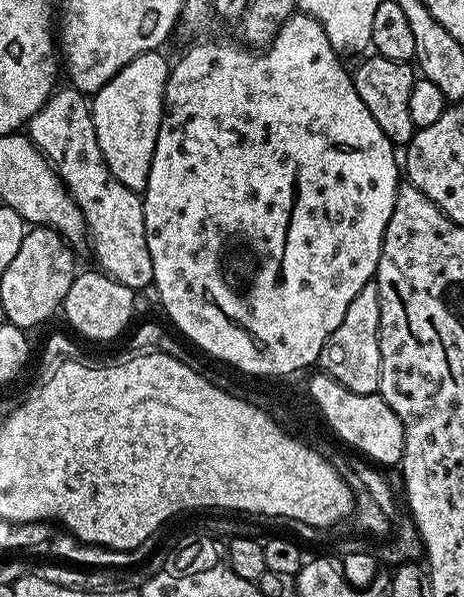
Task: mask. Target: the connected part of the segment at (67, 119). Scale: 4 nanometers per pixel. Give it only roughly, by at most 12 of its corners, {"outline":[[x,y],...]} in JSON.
{"outline":[[85,93],[28,121],[86,218],[99,271],[149,287],[141,193],[110,174]]}

